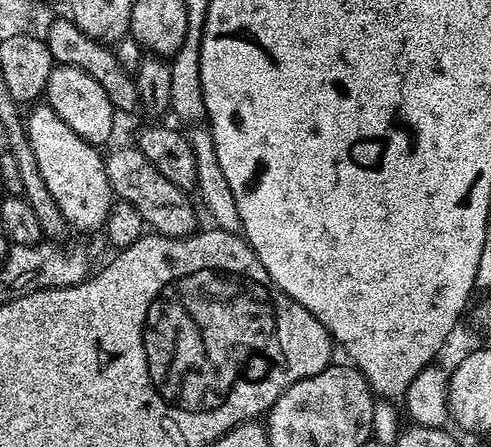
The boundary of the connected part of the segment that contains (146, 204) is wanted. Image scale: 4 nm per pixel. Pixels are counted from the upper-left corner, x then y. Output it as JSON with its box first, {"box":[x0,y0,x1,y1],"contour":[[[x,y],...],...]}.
{"box":[104,147,197,236],"contour":[[[139,147],[116,148],[104,156],[106,178],[110,182],[110,190],[116,200],[125,200],[142,214],[145,225],[153,233],[162,236],[191,236],[197,231],[196,208],[188,201],[189,193],[185,189],[174,186],[174,182],[166,182],[154,166],[142,154]]]}

